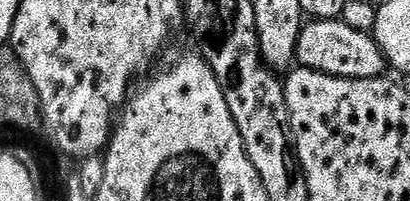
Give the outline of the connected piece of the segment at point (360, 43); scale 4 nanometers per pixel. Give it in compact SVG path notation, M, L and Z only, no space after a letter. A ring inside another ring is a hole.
M341 18L311 20L304 23L297 42L295 59L302 67L311 68L314 72L354 80L383 76L389 68L387 59L383 56L381 46L375 41L374 35L361 30L352 30L351 27L345 26Z

